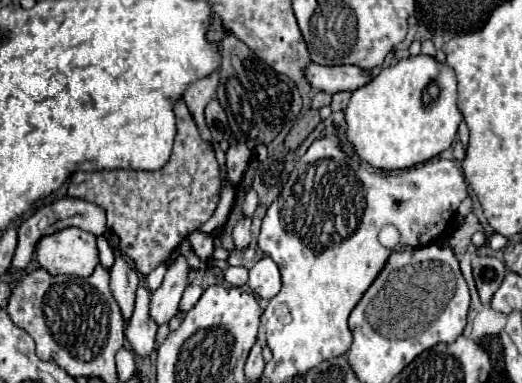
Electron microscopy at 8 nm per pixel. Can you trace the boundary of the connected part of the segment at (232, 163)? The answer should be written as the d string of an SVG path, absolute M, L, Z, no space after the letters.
M240 143L226 151L226 169L228 169L228 177L232 183L240 183L250 157L252 157L252 151Z

